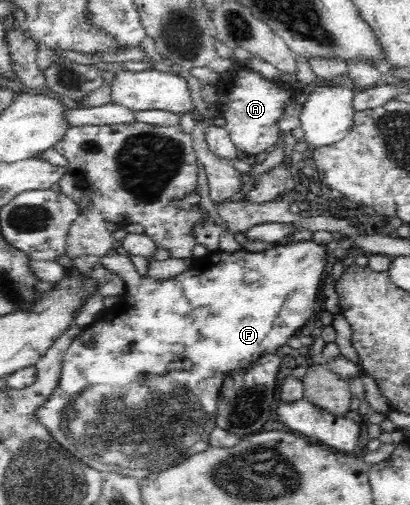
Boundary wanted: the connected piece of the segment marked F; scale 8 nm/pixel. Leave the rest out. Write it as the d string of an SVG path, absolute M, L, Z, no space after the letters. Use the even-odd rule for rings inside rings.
M303 241L292 245L281 246L277 244L274 248L266 248L260 252L251 252L250 250L240 249L230 254L224 262L218 264L204 265L200 270L188 270L175 280L168 282L156 281L152 278L142 278L130 257L122 256L114 248L106 249L102 256L98 256L99 267L112 271L123 276L127 285L127 292L112 310L104 310L92 324L86 326L78 333L63 354L63 366L61 369L61 380L58 388L52 396L52 400L44 406L43 410L38 412L38 417L42 423L50 429L50 433L60 441L62 446L66 447L77 459L84 464L98 469L101 473L116 471L117 473L128 475L129 477L138 477L141 479L151 471L161 471L167 469L170 465L182 462L185 458L204 450L209 446L209 434L215 427L215 412L217 409L217 394L220 392L222 372L228 372L232 368L244 366L248 361L255 359L261 354L277 351L282 343L288 342L298 328L302 328L310 316L314 314L314 305L318 300L318 292L322 281L326 280L324 274L328 270L328 256L330 256L330 246L328 244L312 243Z

